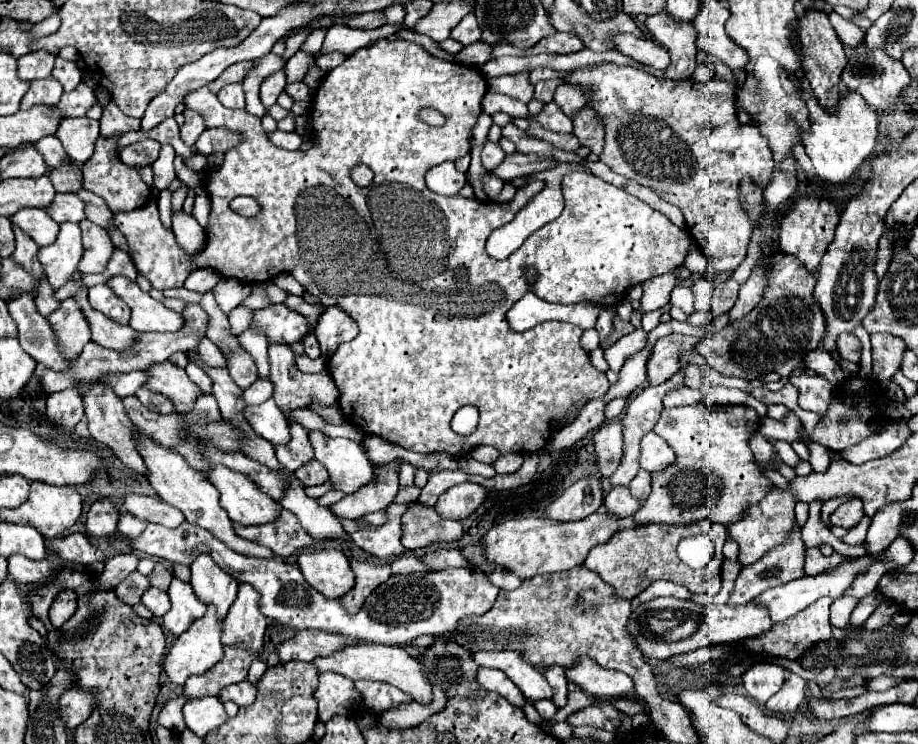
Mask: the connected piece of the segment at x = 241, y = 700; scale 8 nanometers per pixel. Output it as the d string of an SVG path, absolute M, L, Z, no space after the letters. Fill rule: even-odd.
M240 681L240 683L228 685L226 689L222 689L222 693L218 693L218 699L222 703L234 701L236 705L250 705L256 699L256 687L248 681Z

